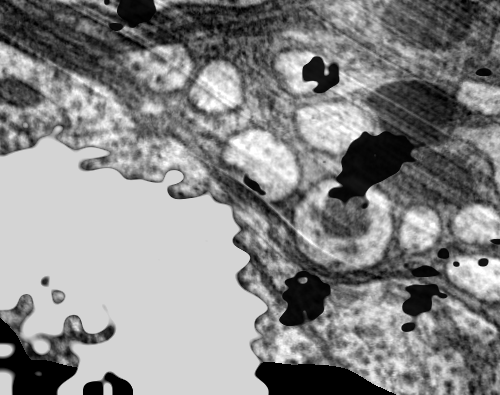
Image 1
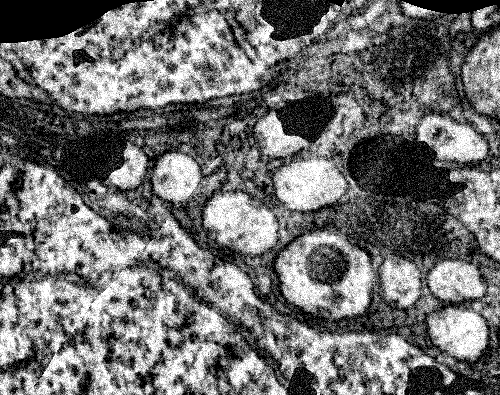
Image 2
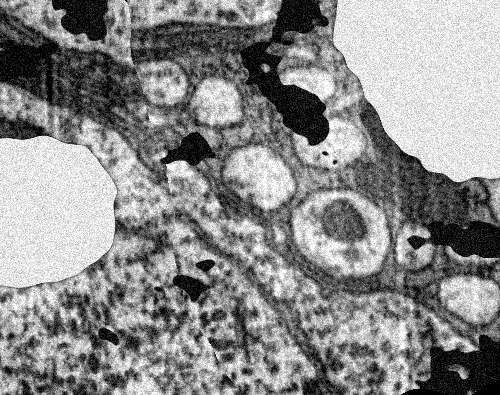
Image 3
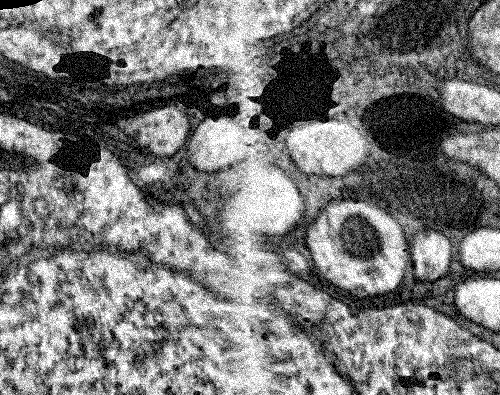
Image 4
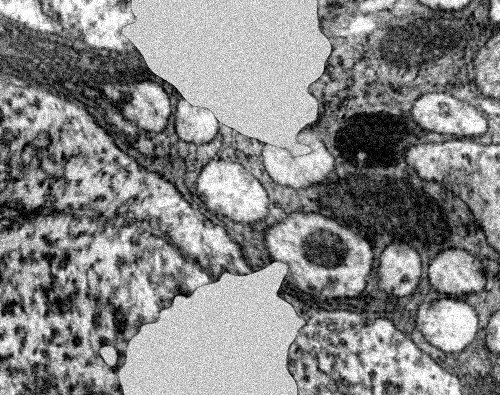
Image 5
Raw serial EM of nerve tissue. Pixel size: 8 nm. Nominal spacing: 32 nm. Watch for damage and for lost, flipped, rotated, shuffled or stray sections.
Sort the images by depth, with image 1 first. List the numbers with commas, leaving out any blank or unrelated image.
1, 3, 4, 2, 5

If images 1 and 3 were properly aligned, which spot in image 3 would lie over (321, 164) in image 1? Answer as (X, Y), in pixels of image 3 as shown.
(317, 178)

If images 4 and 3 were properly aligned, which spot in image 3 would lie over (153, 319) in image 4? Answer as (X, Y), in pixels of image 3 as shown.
(153, 303)

